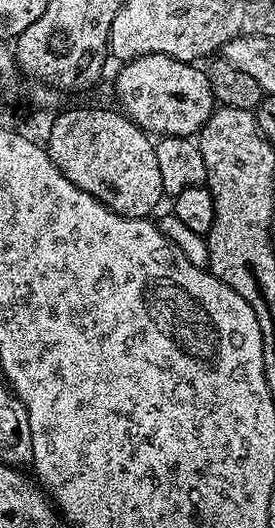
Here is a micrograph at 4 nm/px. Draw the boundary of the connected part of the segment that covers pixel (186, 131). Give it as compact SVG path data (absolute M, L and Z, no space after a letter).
M148 54L124 63L120 69L117 74L118 103L116 102L116 105L139 129L150 136L167 138L193 138L200 135L201 129L207 124L215 109L215 99L211 92L208 73L200 65L180 62L162 54Z

